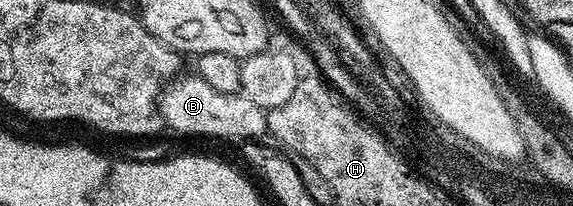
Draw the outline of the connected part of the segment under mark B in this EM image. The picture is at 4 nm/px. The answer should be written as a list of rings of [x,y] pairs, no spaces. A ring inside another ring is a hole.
[[[196,75],[178,76],[162,88],[159,98],[161,120],[177,133],[194,133],[197,137],[230,137],[241,141],[244,137],[261,139],[265,137],[269,124],[265,118],[266,110],[255,107],[251,99],[242,93],[224,93],[215,91],[211,83]]]

